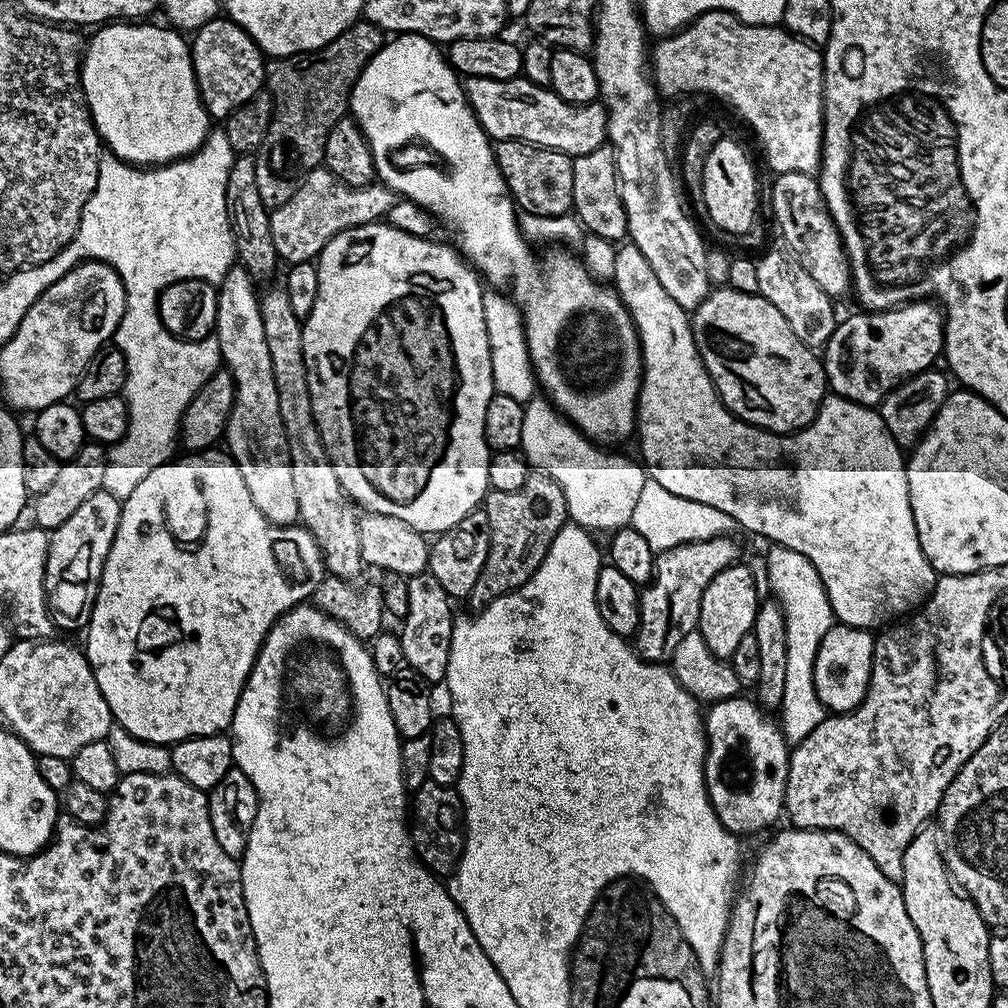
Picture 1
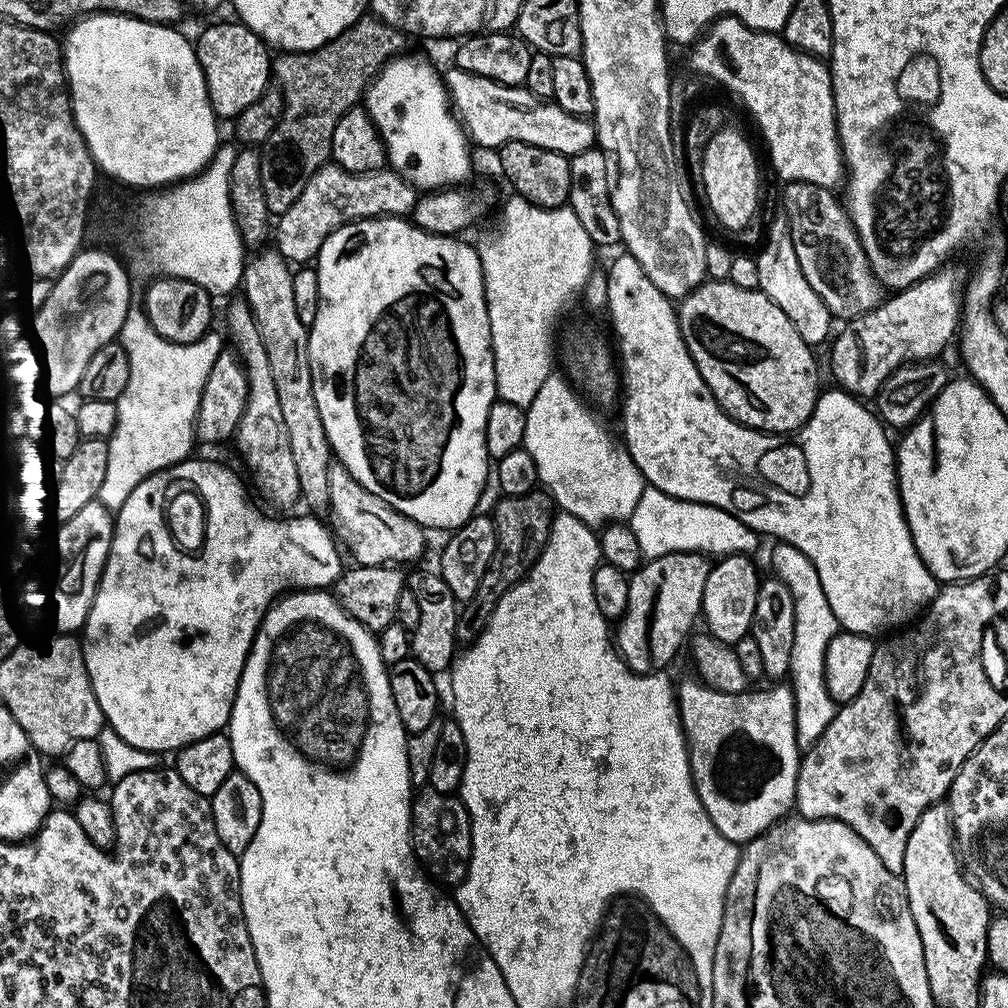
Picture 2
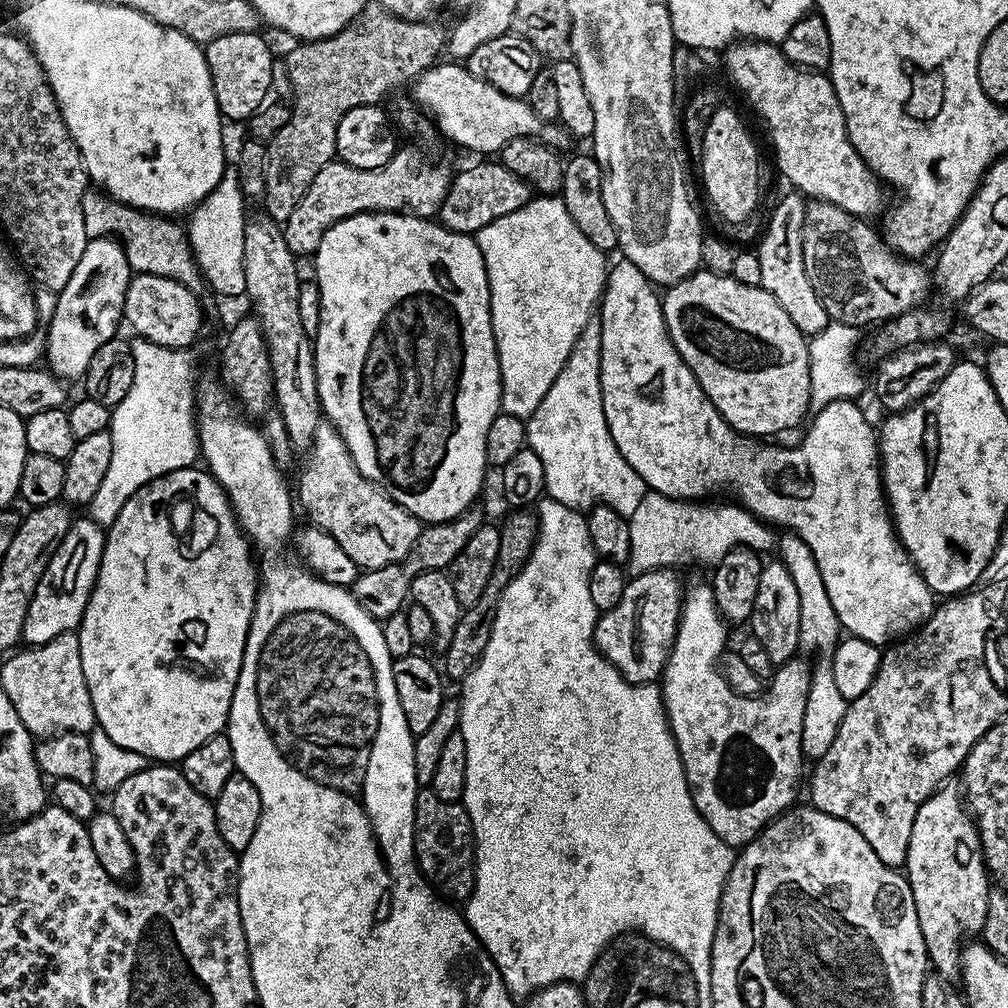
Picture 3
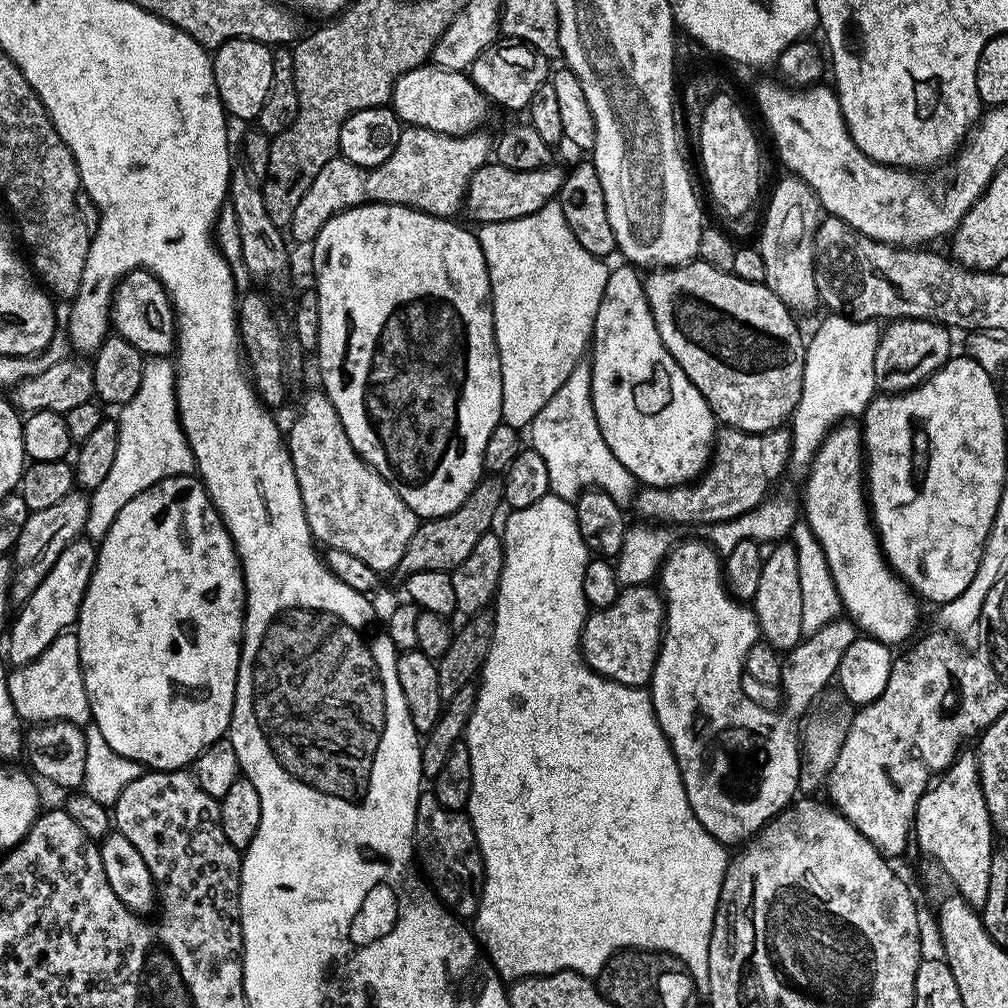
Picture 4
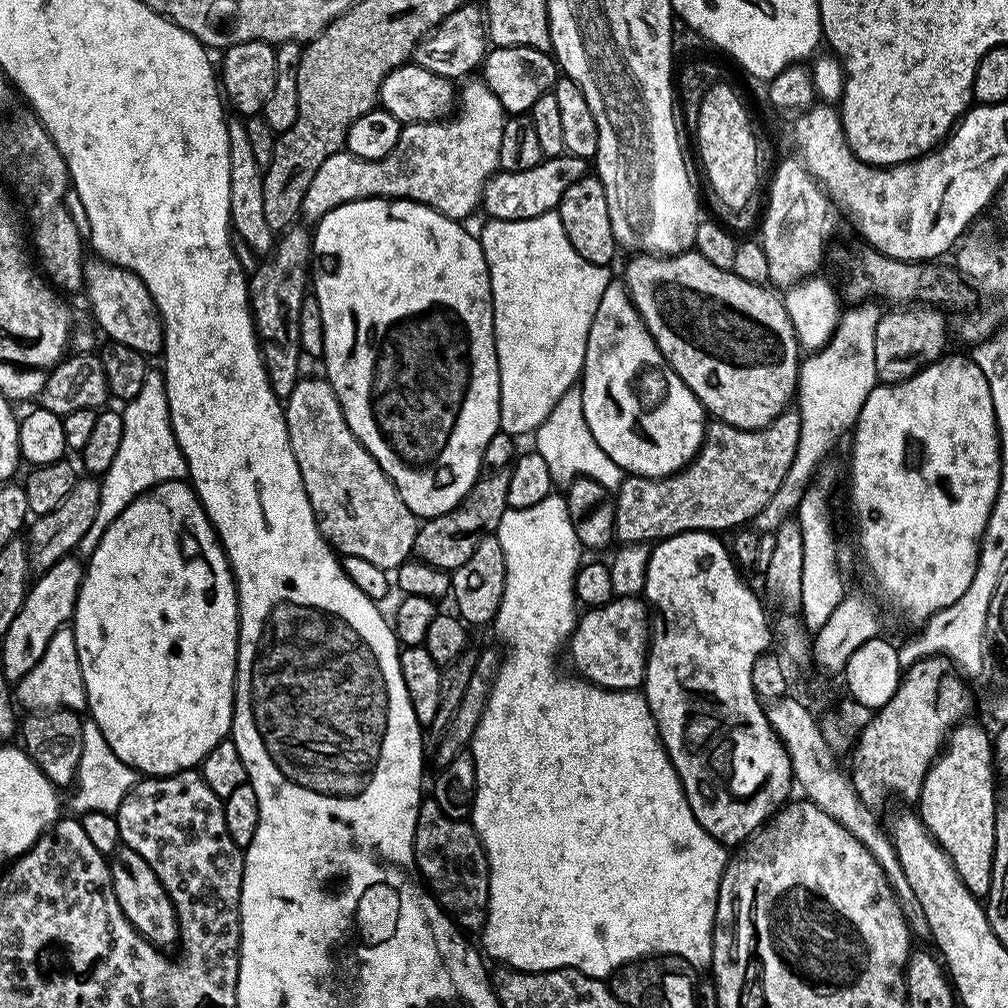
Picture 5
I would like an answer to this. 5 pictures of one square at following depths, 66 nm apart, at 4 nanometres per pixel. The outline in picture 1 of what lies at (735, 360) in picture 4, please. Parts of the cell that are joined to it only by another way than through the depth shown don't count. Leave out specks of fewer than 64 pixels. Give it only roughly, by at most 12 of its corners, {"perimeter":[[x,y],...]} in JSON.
{"perimeter":[[716,286],[690,319],[725,408],[811,424],[824,361],[759,294]]}

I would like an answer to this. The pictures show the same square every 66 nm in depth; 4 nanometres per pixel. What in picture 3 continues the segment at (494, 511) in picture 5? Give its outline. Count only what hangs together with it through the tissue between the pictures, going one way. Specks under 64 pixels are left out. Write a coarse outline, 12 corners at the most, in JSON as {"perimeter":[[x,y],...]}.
{"perimeter":[[464,515],[421,527],[401,560],[361,571],[350,591],[381,622],[401,611],[412,579],[447,569],[485,523]]}

